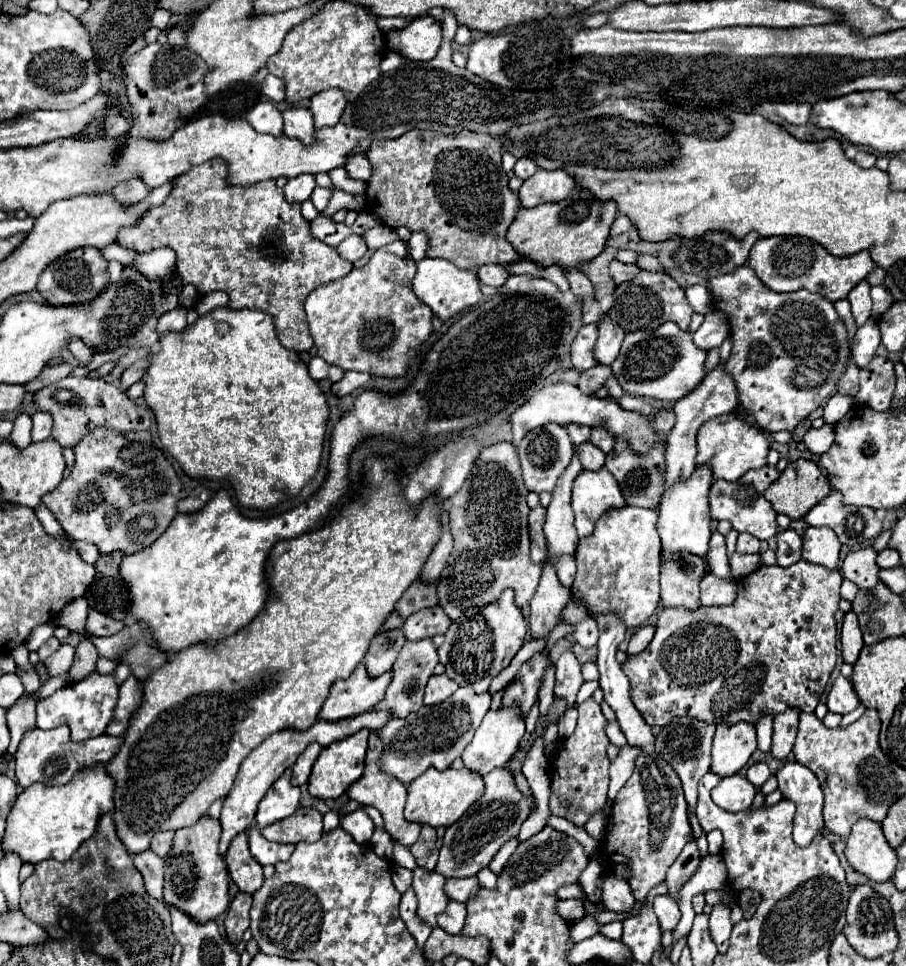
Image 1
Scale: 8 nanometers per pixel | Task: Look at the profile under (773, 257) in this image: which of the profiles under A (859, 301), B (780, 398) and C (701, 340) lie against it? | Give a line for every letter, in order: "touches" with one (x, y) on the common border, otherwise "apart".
A: touches (854, 286)
B: touches (773, 289)
C: apart

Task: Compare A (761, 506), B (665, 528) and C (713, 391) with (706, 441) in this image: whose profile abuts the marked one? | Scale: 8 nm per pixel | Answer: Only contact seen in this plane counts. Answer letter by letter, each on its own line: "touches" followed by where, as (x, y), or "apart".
A: touches (739, 477)
B: touches (710, 469)
C: touches (698, 430)

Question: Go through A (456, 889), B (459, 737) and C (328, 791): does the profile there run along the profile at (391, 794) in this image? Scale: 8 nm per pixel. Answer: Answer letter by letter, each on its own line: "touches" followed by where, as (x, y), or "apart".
A: apart
B: touches (380, 768)
C: touches (357, 779)

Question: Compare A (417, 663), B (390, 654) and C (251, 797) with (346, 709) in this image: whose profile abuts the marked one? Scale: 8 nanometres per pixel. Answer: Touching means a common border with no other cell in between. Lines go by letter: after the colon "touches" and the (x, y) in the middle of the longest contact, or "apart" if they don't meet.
A: touches (386, 689)
B: touches (372, 676)
C: touches (344, 719)

